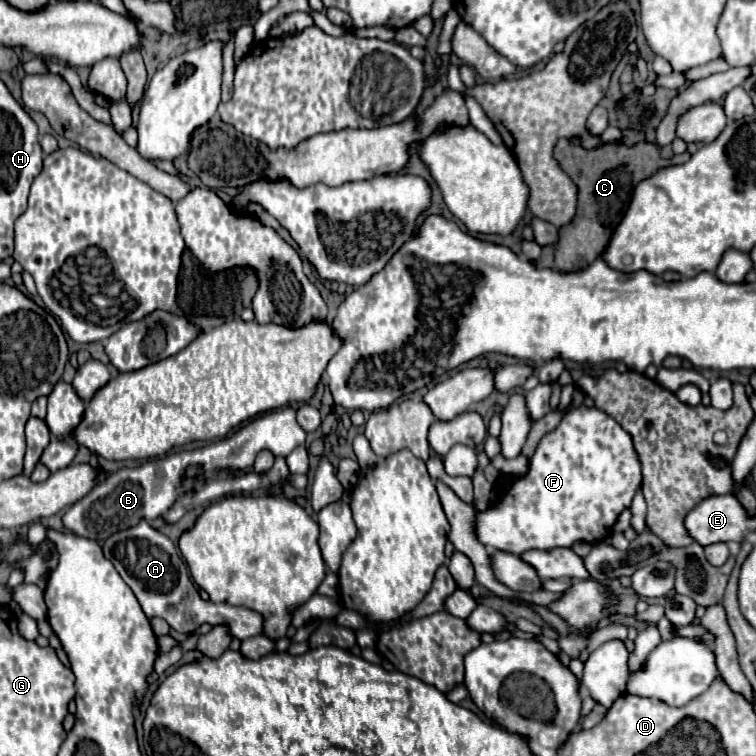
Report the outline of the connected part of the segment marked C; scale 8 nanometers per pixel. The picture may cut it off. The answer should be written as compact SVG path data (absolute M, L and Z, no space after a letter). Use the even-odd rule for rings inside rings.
M566 138L558 140L558 144L554 148L554 156L556 156L560 168L578 186L576 216L572 218L572 222L568 222L564 228L558 230L558 244L556 244L554 258L556 258L556 268L562 272L570 272L576 268L580 270L602 254L602 250L608 246L612 230L618 226L618 222L622 220L622 216L632 200L634 186L640 180L652 176L662 166L682 164L690 158L688 152L672 156L672 158L662 158L658 146L650 144L650 142L640 142L632 148L626 148L618 142L614 142L614 144L586 150L586 148L572 146Z

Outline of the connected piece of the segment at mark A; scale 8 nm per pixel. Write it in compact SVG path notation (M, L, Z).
M140 520L138 526L116 532L114 536L110 536L108 540L102 542L102 548L104 548L104 554L116 566L116 570L120 572L122 580L132 588L134 596L138 598L138 602L148 618L160 616L176 632L182 632L182 634L196 632L198 626L204 622L208 622L212 626L226 624L226 626L230 626L230 634L240 640L258 636L262 632L264 616L260 612L230 606L230 604L204 602L198 596L194 584L190 582L186 564L176 548L176 544L172 544L170 538L164 536L162 532L154 530L148 520Z

